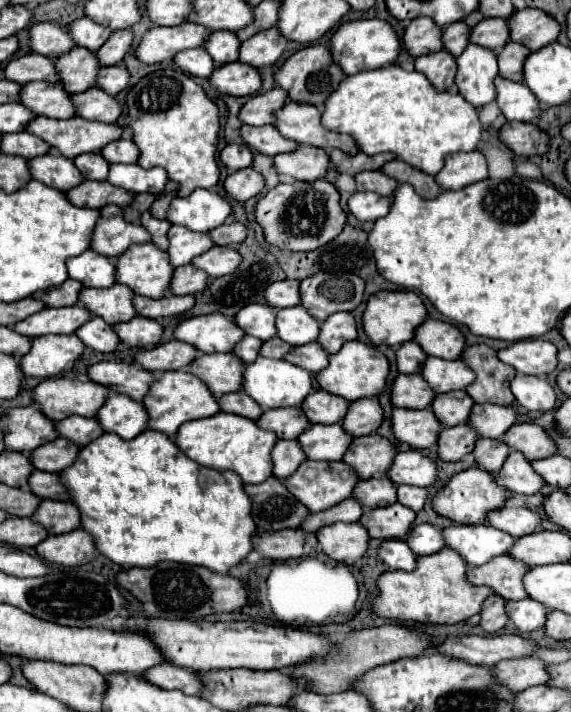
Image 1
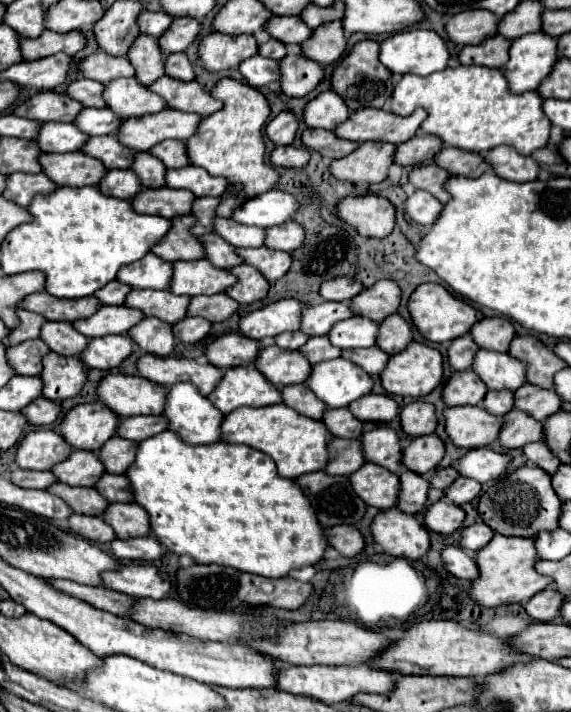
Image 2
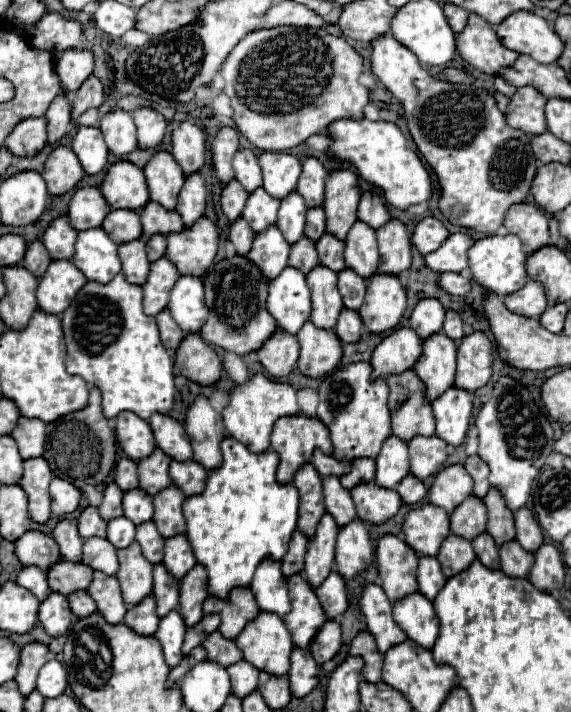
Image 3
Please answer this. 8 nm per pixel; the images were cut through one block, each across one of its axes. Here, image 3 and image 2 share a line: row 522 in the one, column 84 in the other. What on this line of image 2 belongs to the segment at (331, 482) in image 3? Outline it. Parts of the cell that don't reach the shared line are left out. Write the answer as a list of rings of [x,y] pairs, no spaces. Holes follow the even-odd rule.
[[[44,322],[40,340],[60,356],[78,356],[88,344],[88,338],[76,332],[70,322]]]

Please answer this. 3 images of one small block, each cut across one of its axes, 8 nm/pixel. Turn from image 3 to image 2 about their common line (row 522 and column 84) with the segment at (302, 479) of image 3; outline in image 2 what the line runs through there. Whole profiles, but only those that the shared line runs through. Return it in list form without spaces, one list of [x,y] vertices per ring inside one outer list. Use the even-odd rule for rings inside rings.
[[[34,292],[32,296],[26,296],[20,306],[24,310],[42,314],[46,320],[64,320],[74,322],[80,318],[88,318],[98,310],[98,300],[94,296],[86,296],[84,300],[62,300],[54,298],[46,292]]]

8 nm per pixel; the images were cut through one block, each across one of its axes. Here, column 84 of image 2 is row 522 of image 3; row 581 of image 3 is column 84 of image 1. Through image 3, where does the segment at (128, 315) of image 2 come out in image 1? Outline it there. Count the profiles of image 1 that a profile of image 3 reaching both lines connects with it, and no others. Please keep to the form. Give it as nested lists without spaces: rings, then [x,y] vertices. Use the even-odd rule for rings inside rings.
[[[82,304],[68,306],[68,308],[44,308],[28,316],[26,320],[18,322],[14,330],[30,338],[44,336],[44,334],[74,334],[90,318],[92,312],[88,312]]]

